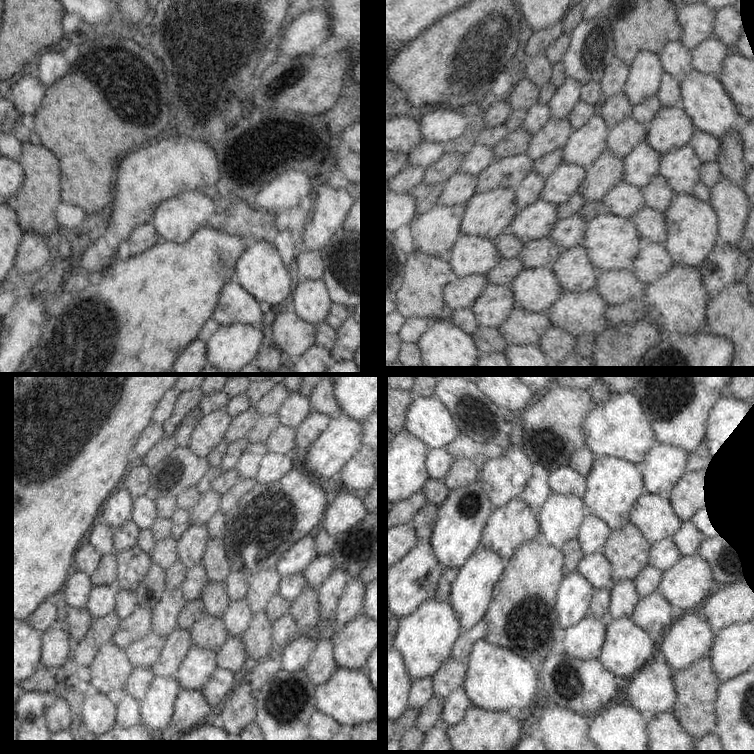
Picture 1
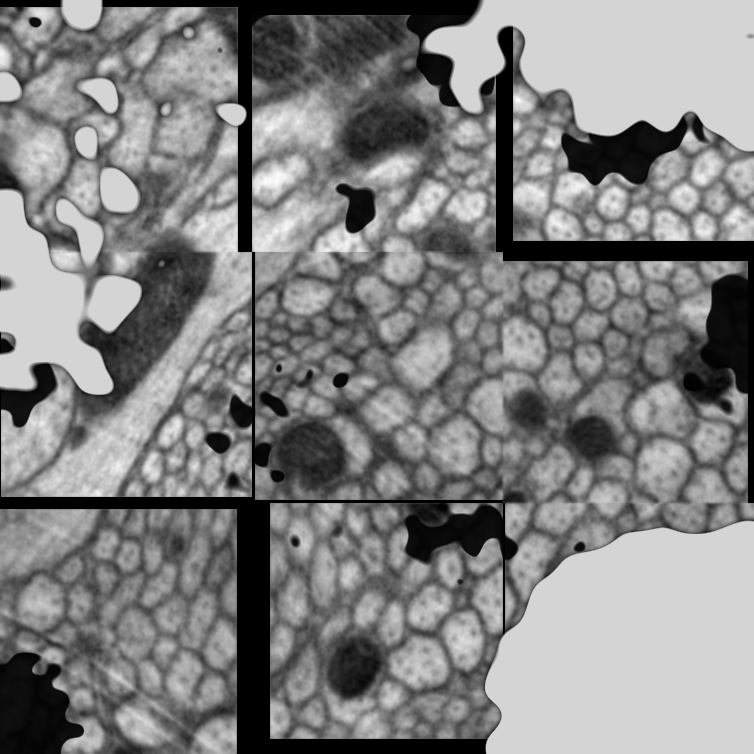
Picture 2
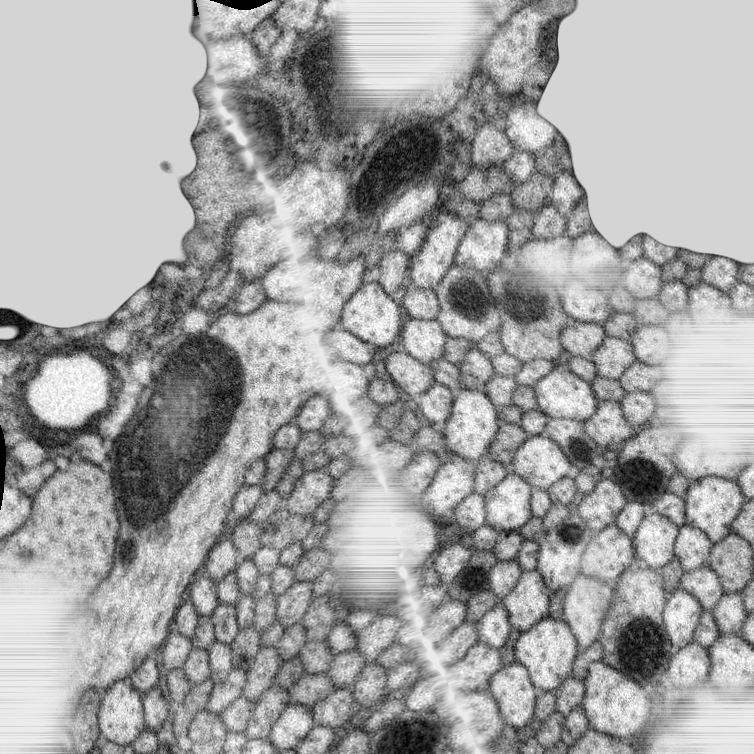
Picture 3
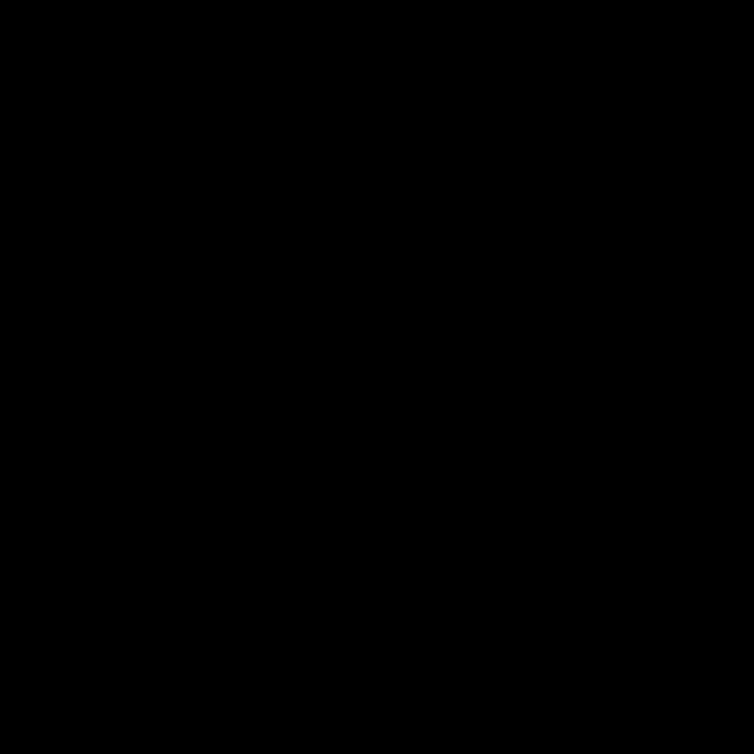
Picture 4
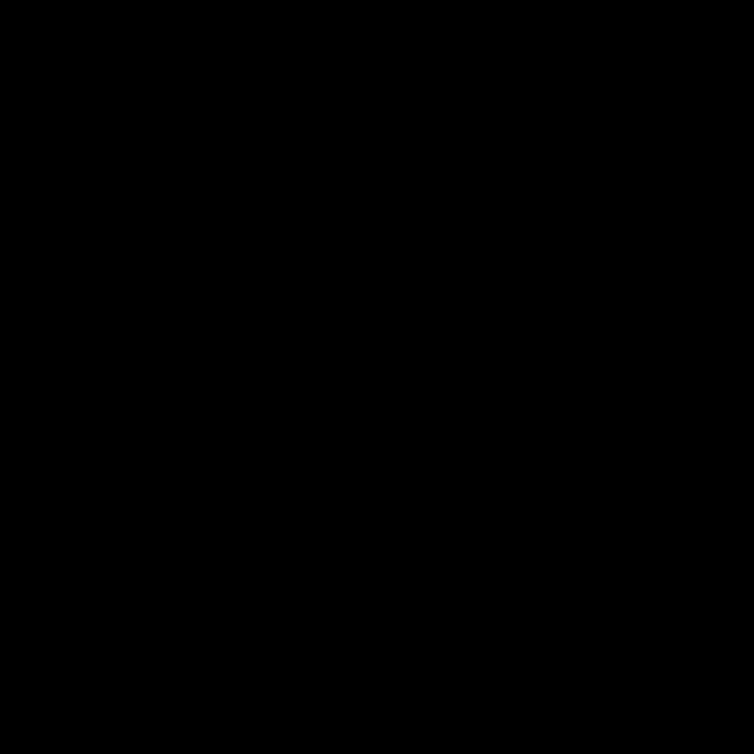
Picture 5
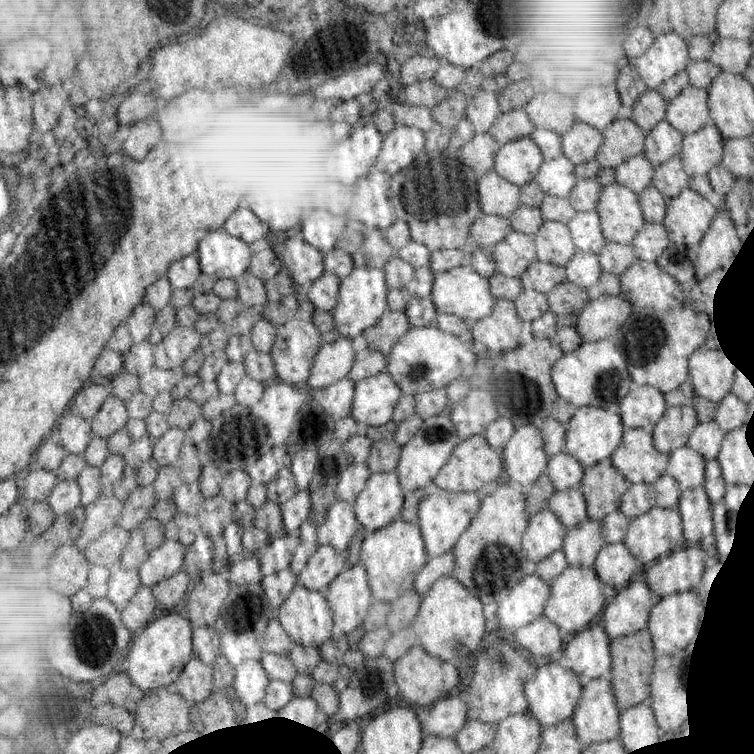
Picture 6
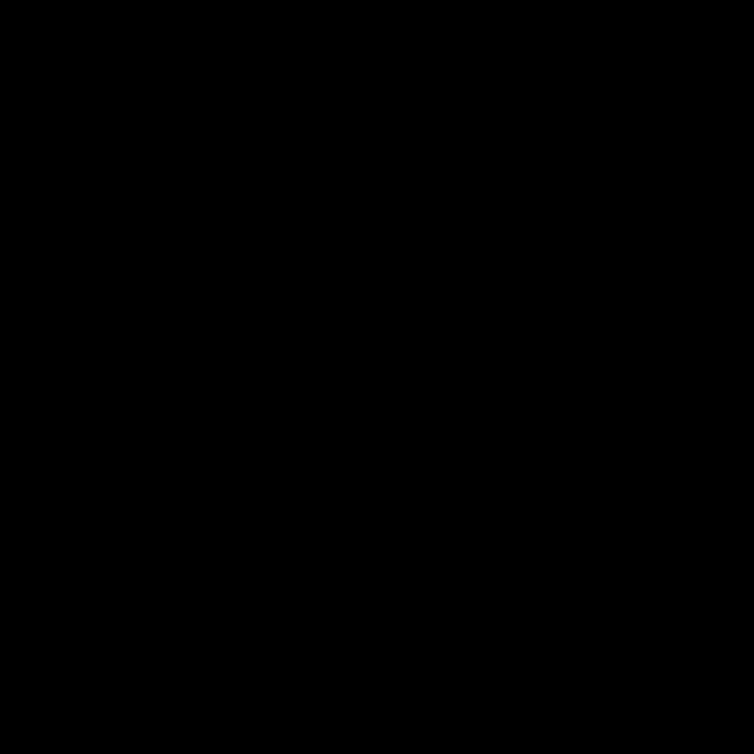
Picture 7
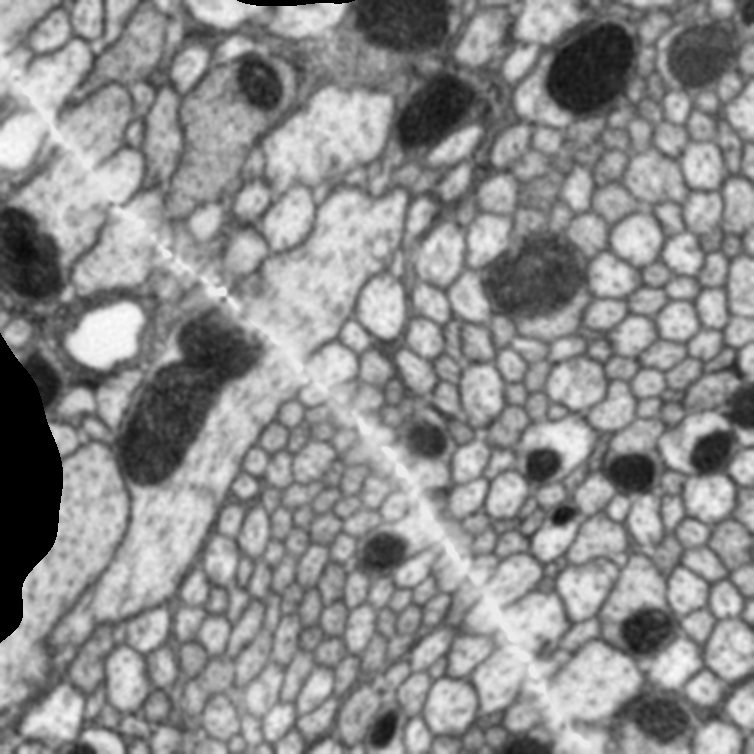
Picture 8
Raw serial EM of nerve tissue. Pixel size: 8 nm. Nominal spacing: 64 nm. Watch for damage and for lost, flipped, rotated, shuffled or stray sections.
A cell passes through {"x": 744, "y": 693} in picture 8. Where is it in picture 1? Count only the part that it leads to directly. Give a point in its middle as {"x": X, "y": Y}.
{"x": 652, "y": 690}

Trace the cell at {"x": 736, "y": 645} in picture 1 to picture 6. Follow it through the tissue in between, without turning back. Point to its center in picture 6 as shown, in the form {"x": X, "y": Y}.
{"x": 675, "y": 620}

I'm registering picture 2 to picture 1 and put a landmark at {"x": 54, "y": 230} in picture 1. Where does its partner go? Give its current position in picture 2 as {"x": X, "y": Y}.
{"x": 143, "y": 179}

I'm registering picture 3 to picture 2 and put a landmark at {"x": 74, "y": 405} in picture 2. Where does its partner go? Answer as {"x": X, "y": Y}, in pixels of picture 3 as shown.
{"x": 117, "y": 520}

